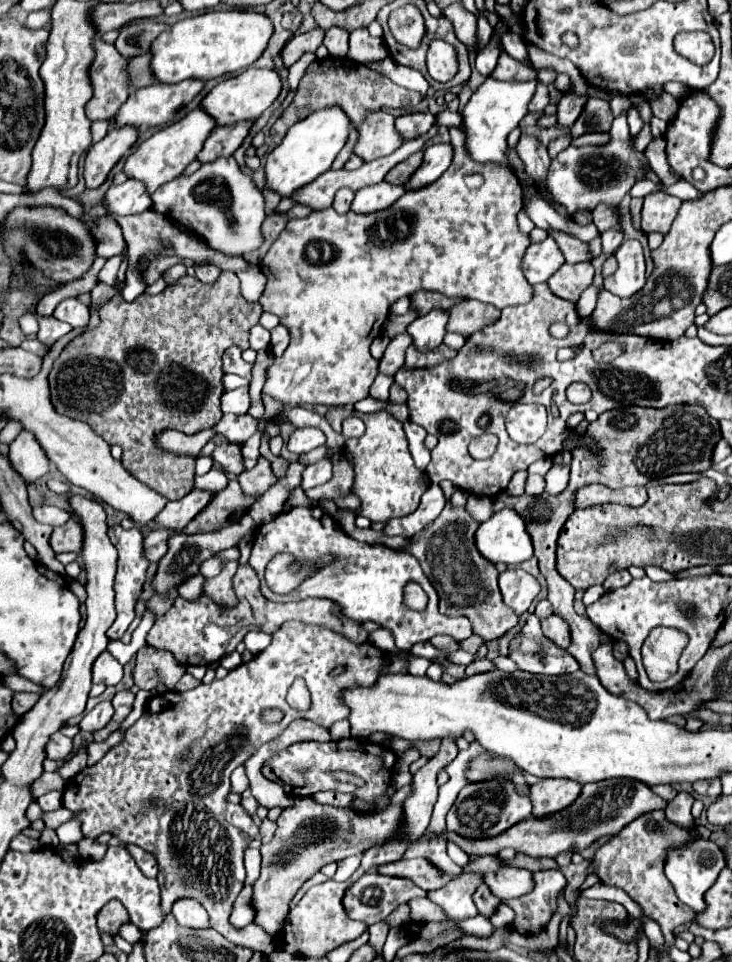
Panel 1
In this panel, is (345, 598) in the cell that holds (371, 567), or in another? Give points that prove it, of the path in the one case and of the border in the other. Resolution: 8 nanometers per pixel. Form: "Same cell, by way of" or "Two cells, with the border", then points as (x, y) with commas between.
Same cell, by way of (363, 579)

